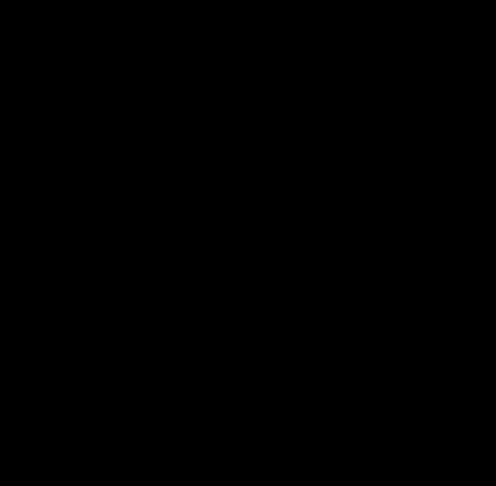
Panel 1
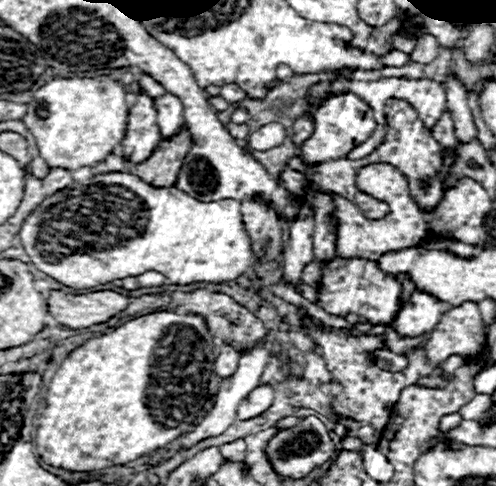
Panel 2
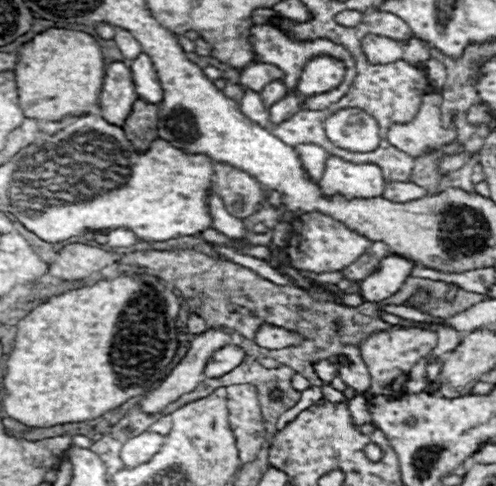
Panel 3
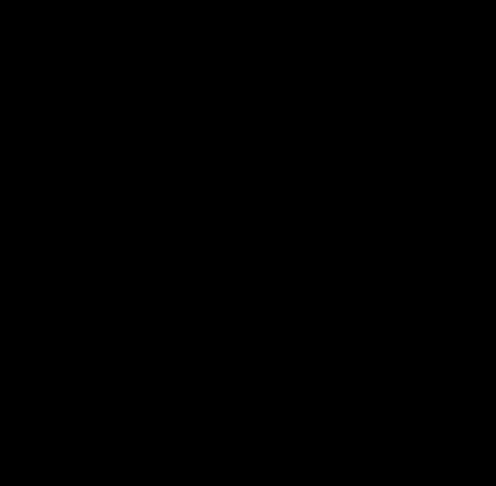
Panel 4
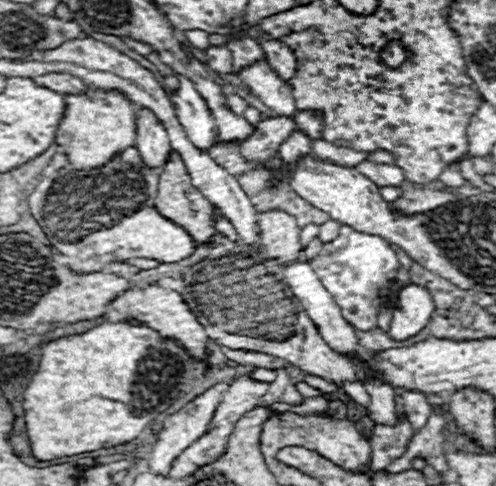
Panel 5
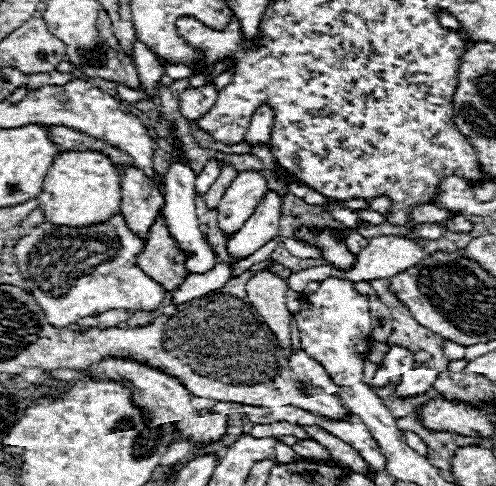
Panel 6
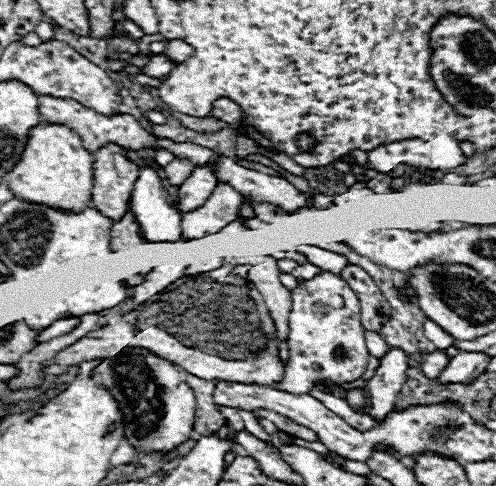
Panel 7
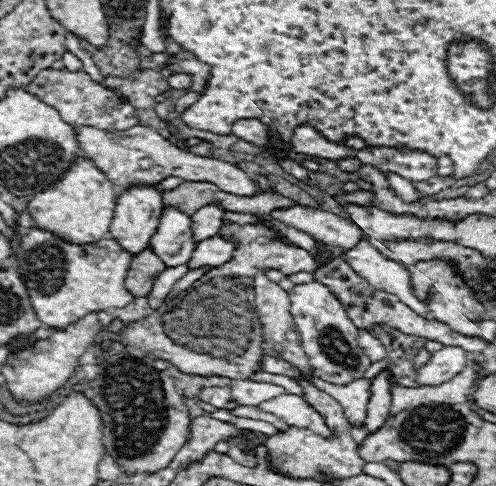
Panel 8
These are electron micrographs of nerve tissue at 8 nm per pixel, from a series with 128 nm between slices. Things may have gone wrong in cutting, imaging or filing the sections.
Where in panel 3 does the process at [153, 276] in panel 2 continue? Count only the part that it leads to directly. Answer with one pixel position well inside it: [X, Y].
[121, 238]

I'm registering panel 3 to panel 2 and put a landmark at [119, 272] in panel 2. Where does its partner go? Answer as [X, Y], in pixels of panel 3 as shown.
[93, 217]

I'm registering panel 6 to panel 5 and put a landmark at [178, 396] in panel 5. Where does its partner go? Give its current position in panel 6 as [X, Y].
[188, 441]

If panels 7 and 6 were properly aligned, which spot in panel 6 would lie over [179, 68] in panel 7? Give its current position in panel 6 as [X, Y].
[210, 104]

